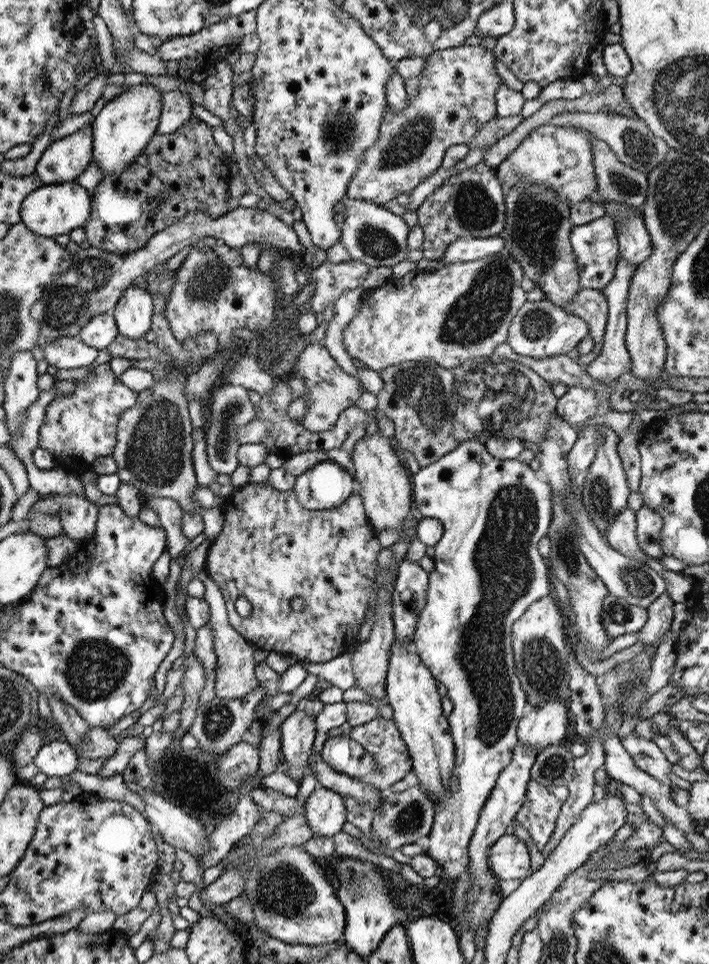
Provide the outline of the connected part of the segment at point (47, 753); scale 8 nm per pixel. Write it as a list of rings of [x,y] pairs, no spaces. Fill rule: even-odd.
[[[50,741],[37,752],[32,763],[45,776],[67,776],[78,768],[78,756],[65,741]]]

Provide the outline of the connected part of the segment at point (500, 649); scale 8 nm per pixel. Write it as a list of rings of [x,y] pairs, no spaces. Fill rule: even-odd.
[[[474,439],[458,443],[453,450],[441,456],[439,460],[435,460],[434,463],[428,464],[427,466],[420,468],[416,473],[411,474],[410,481],[412,483],[411,502],[416,517],[434,518],[439,520],[441,525],[443,525],[443,534],[441,534],[441,538],[433,545],[433,556],[431,557],[433,570],[427,574],[428,584],[424,605],[423,608],[421,608],[421,611],[419,611],[419,615],[417,615],[411,644],[415,653],[419,655],[421,663],[431,671],[433,678],[439,680],[439,682],[445,686],[445,690],[447,690],[446,698],[452,702],[452,712],[446,720],[450,729],[452,743],[454,744],[453,769],[451,770],[451,775],[449,775],[445,799],[441,799],[439,805],[436,806],[432,828],[424,839],[427,856],[431,857],[431,859],[435,861],[435,864],[437,864],[435,875],[438,876],[440,884],[446,884],[447,881],[455,882],[459,874],[465,870],[465,866],[468,862],[467,846],[473,835],[476,823],[478,822],[479,810],[484,806],[485,800],[487,800],[502,769],[506,768],[507,764],[510,762],[513,748],[518,743],[518,739],[516,738],[516,727],[518,721],[523,716],[525,708],[528,706],[526,693],[521,689],[519,677],[515,675],[515,667],[513,667],[510,628],[523,614],[523,611],[529,604],[552,593],[551,585],[549,583],[548,561],[537,553],[537,542],[547,534],[547,528],[549,528],[549,524],[551,524],[552,490],[546,482],[541,482],[537,479],[535,471],[533,471],[529,465],[520,462],[517,459],[496,459],[491,456],[491,454],[487,453],[484,444],[481,444]]]

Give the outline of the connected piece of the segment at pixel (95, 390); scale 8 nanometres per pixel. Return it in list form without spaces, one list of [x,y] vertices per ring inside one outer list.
[[[108,363],[96,366],[87,378],[74,381],[73,391],[61,393],[49,402],[38,430],[38,447],[59,460],[88,468],[100,457],[113,454],[119,415],[135,404],[137,395],[121,384]]]

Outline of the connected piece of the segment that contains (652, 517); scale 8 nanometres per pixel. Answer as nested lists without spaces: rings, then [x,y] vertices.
[[[641,506],[636,513],[635,538],[641,552],[646,556],[660,558],[663,556],[659,546],[659,531],[661,531],[661,516],[654,509]]]

